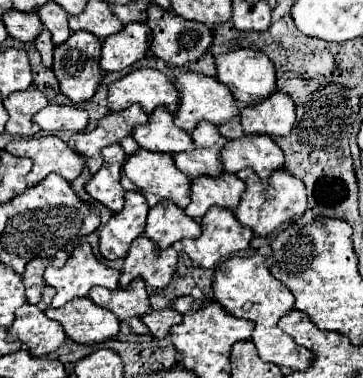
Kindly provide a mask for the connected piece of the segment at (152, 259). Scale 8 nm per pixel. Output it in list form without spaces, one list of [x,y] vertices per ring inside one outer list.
[[[138,236],[126,258],[124,258],[124,270],[120,276],[120,286],[128,286],[134,278],[144,278],[144,282],[150,286],[152,292],[162,292],[174,272],[176,272],[178,254],[174,248],[158,248],[158,244],[146,236]]]

